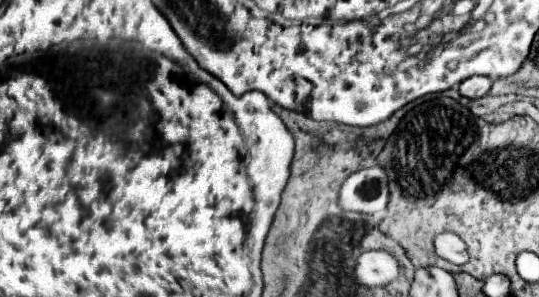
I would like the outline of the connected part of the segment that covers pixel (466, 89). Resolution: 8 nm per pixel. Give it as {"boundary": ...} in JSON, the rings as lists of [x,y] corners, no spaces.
{"boundary":[[[468,77],[460,83],[460,95],[466,97],[466,99],[478,99],[478,97],[484,97],[488,91],[490,91],[490,85],[492,85],[492,79],[488,77]]]}

